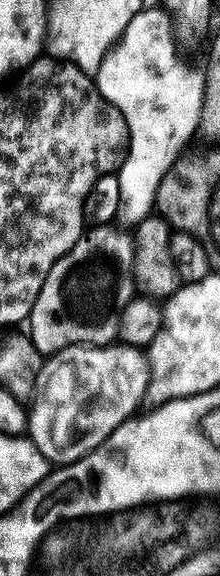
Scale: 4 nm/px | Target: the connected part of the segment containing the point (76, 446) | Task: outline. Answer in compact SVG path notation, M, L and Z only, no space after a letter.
M121 342L100 348L93 348L90 344L68 346L43 363L34 399L28 404L28 439L51 465L61 466L76 462L92 449L99 448L112 434L112 430L116 430L141 409L138 407L146 400L149 381L150 361L143 349Z

